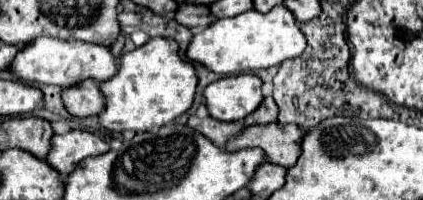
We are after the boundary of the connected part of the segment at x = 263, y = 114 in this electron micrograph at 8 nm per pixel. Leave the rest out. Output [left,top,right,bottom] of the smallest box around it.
[243,95,277,127]

